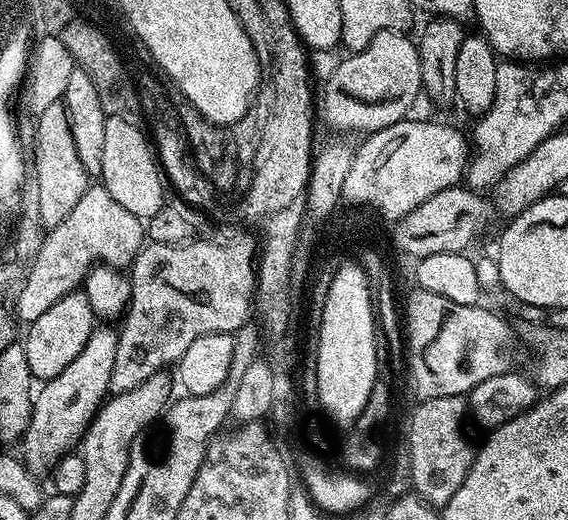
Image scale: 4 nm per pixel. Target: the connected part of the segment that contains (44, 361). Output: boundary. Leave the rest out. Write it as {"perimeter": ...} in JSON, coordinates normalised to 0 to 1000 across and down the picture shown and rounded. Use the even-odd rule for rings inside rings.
{"perimeter":[[[129,560],[102,583],[95,583],[67,613],[48,627],[49,650],[39,656],[46,675],[46,698],[53,706],[58,727],[72,735],[95,729],[130,692],[130,683],[144,675],[151,652],[165,631],[165,604],[158,590],[158,575],[144,560]]]}

